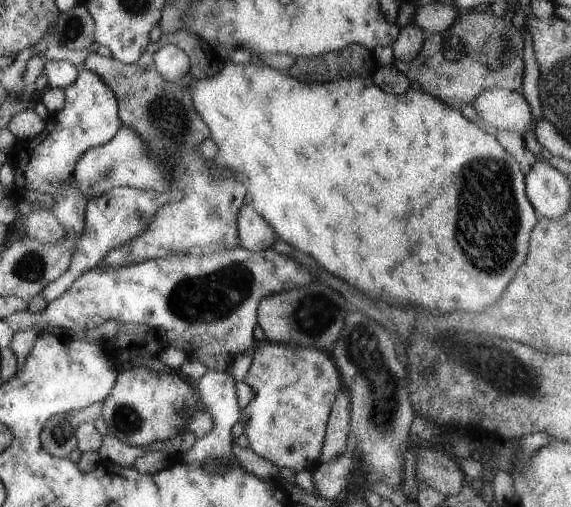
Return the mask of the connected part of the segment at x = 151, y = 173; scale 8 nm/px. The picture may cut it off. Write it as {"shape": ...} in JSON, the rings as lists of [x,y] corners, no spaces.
{"shape":[[[122,127],[110,142],[96,148],[88,148],[80,156],[73,174],[87,202],[116,186],[165,192],[168,191],[168,180],[171,178],[170,170],[166,170],[162,162],[156,162],[156,158],[150,156],[150,152],[146,150],[146,144],[140,140],[140,134],[136,134],[130,128]]]}

